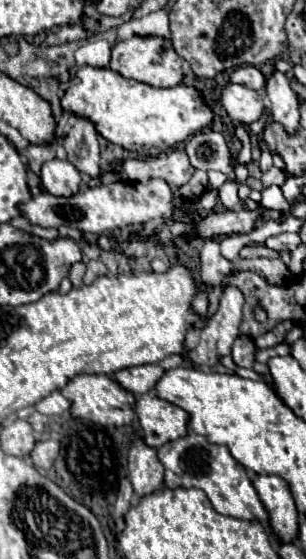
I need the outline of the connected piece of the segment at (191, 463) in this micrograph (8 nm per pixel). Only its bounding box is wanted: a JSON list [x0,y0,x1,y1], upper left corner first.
[157,432,269,522]

